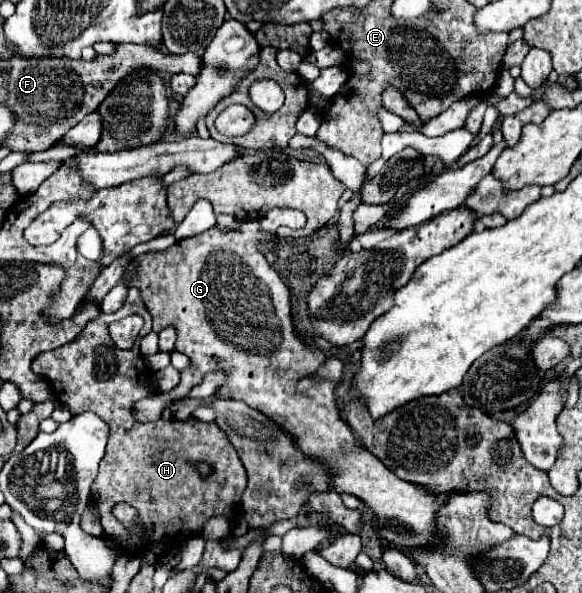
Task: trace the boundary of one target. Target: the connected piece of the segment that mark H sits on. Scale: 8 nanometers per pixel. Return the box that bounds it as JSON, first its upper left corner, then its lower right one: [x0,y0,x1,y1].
[32,288,246,554]

